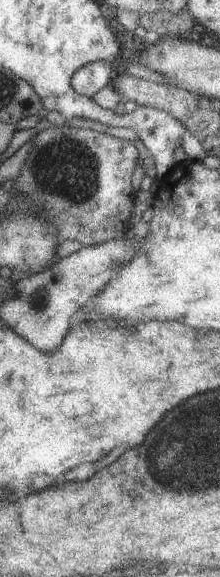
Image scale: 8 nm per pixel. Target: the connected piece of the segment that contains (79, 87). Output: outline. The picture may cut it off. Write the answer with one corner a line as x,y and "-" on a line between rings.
99,60
79,68
71,78
71,87
82,96
96,95
113,80
111,61

